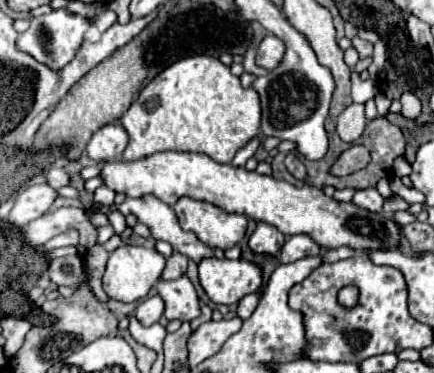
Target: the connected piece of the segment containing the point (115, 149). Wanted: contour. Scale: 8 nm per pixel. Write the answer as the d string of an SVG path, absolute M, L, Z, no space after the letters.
M111 123L101 127L89 141L85 153L95 161L119 159L127 147L127 131L119 123Z

